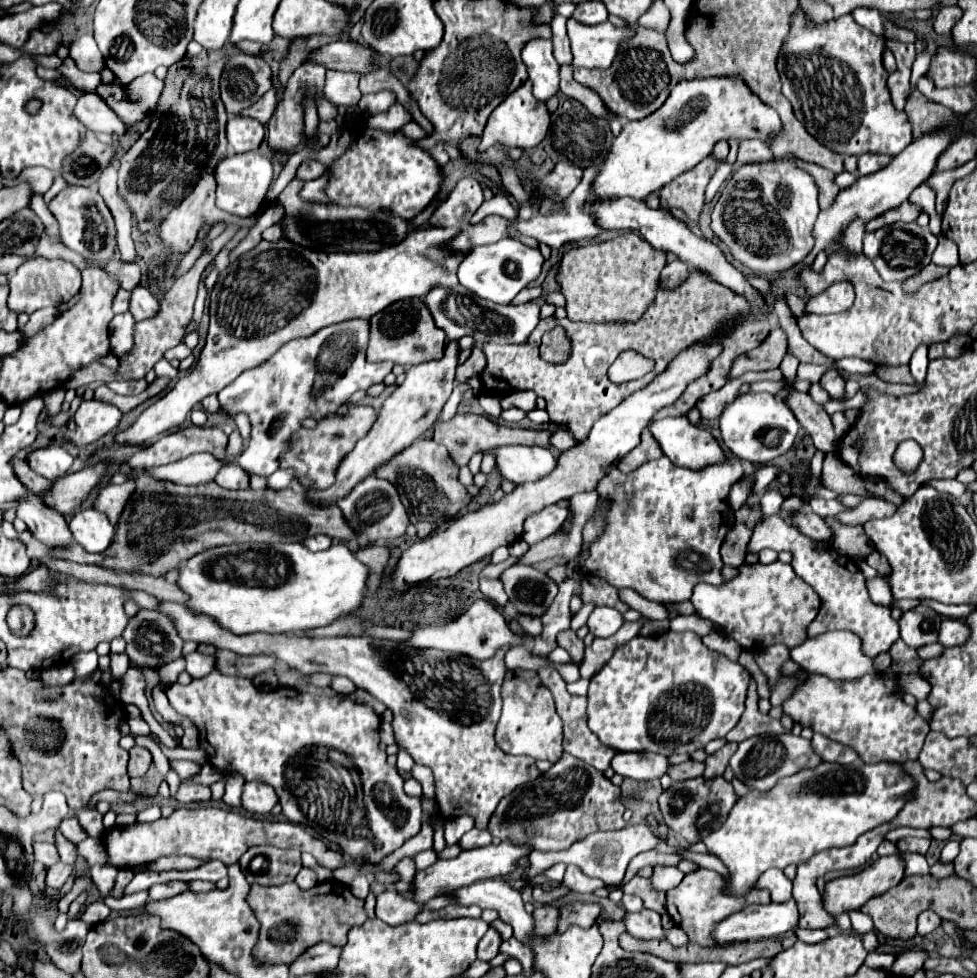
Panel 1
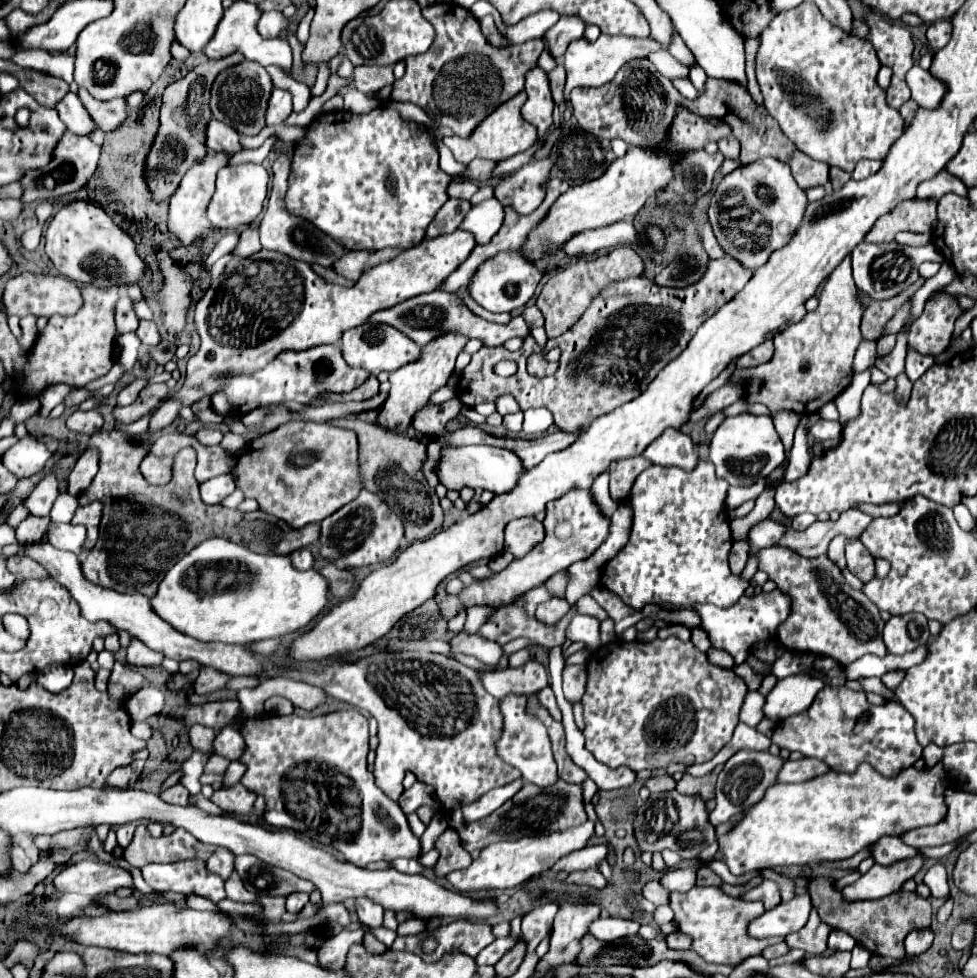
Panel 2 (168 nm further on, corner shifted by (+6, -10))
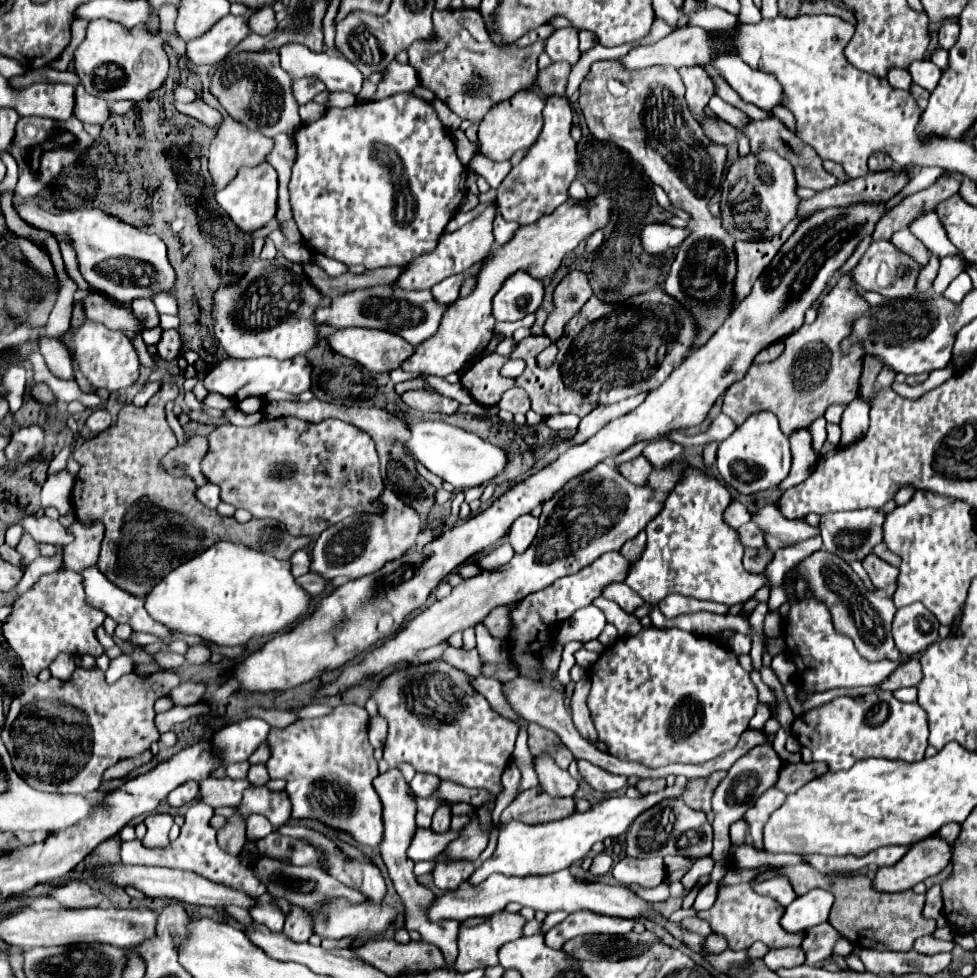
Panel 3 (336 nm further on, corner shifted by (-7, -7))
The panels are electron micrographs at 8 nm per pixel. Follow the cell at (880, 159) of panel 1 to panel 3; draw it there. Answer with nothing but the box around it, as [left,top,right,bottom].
[868,152,894,172]

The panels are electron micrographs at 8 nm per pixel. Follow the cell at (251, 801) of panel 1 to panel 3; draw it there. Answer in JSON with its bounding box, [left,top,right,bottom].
[200,778,252,806]

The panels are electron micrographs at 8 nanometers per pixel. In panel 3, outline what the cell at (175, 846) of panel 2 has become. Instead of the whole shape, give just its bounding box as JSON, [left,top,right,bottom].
[142,812,172,848]

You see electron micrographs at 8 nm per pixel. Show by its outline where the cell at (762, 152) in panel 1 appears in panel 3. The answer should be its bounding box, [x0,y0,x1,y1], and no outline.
[704,118,738,146]

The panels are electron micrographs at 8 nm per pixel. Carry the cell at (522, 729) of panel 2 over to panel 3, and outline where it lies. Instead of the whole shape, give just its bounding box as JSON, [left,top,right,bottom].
[534,752,578,796]

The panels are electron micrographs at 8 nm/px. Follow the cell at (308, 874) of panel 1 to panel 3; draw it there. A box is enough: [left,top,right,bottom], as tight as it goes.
[284,906,312,942]

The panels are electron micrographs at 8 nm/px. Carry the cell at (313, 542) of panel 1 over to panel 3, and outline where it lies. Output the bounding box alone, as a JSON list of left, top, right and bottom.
[290,550,310,576]

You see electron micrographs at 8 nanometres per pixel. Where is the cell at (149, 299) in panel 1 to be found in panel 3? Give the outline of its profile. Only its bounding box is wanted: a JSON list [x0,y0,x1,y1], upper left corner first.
[156,330,182,360]

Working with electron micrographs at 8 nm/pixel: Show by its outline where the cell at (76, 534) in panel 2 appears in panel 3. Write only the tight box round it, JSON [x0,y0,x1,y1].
[22,516,72,546]

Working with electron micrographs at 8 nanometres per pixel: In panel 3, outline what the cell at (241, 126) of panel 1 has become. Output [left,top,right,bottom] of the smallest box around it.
[176,100,224,130]

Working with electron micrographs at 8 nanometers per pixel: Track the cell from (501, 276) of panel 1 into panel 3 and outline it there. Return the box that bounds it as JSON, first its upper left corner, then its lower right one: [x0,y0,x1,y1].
[492,272,544,320]

